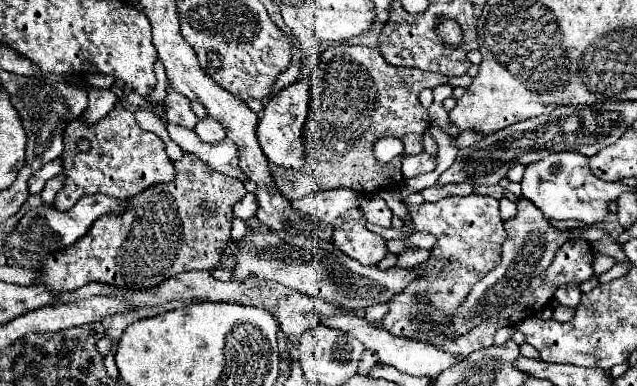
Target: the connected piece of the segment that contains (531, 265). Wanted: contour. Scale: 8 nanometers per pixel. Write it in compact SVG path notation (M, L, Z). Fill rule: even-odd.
M521 199L517 203L517 211L519 211L519 215L505 223L507 239L501 247L501 263L495 269L491 269L469 291L463 305L457 307L457 311L451 315L451 321L447 325L443 325L441 329L437 329L437 333L445 335L447 339L457 339L461 335L467 335L471 329L475 329L489 317L497 315L499 313L497 307L513 305L521 297L521 293L529 287L531 279L541 275L551 265L557 249L567 241L567 231L555 229L537 207L527 203L527 199Z

